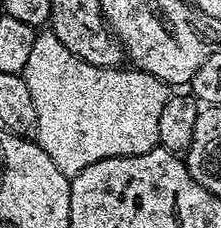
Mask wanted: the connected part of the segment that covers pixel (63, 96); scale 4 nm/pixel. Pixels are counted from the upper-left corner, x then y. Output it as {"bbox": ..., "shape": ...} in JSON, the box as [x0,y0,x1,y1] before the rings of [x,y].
{"bbox":[24,30,172,178],"shape":[[[42,30],[35,35],[24,75],[32,94],[32,103],[36,105],[36,142],[66,176],[72,178],[80,174],[84,166],[92,166],[92,162],[100,162],[104,158],[135,156],[158,147],[160,110],[164,110],[164,102],[168,102],[172,95],[171,85],[156,78],[153,72],[125,72],[124,69],[122,66],[92,66],[76,58],[76,54],[72,54],[72,50],[68,50],[68,46],[64,46],[53,31]]]}

